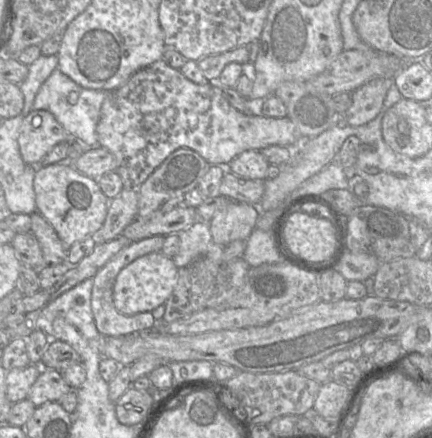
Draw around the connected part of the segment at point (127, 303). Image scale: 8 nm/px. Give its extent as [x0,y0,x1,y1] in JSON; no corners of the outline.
[113,251,178,316]

